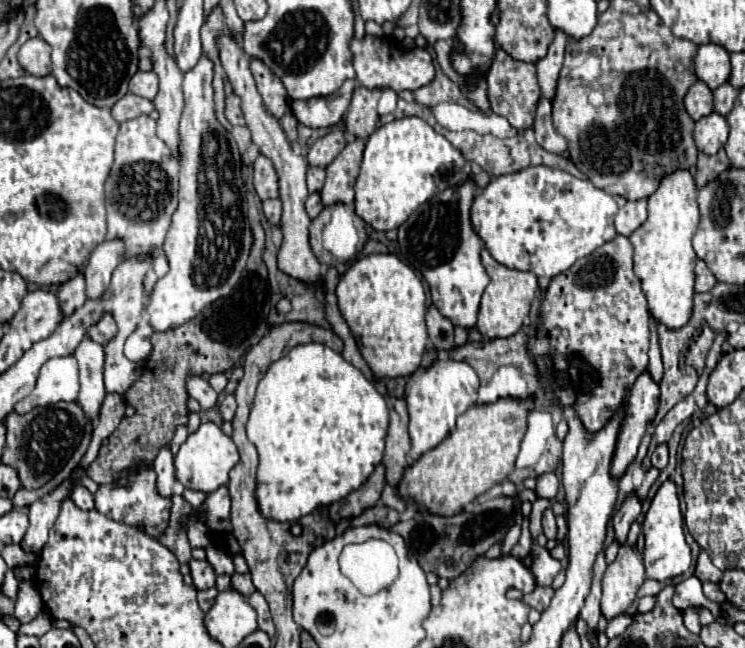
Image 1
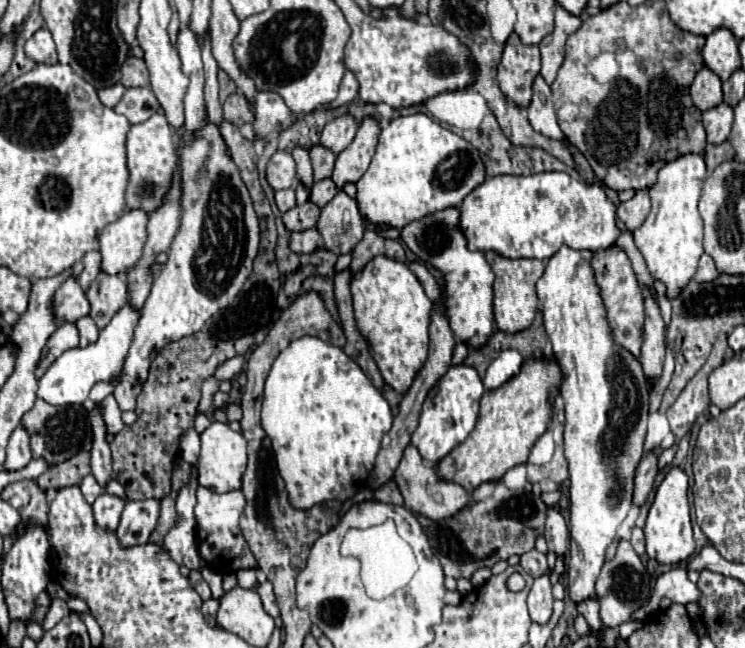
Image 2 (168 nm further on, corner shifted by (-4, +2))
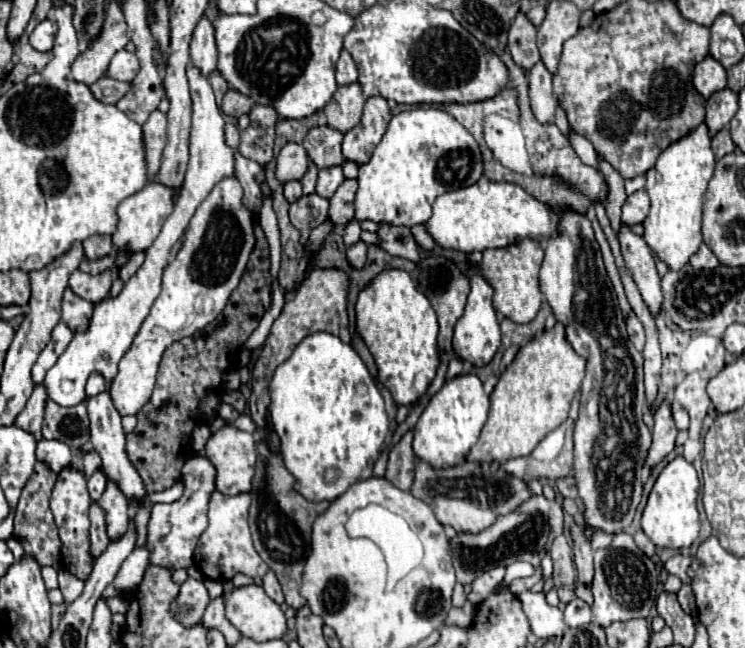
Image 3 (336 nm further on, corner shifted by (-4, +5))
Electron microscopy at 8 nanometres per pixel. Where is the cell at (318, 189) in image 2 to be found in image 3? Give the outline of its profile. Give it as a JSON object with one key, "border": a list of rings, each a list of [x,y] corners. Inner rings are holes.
{"border":[[[334,165],[334,167],[326,167],[326,169],[318,169],[318,185],[316,185],[316,193],[324,199],[330,199],[334,195],[334,191],[340,187],[340,183],[344,181],[342,175],[342,167]]]}

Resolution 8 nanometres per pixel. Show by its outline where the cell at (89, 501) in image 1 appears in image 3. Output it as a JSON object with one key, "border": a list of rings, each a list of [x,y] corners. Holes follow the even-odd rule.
{"border":[[[96,471],[96,473],[88,479],[88,491],[90,491],[92,501],[98,501],[98,499],[102,497],[102,493],[104,493],[104,489],[106,489],[106,483],[108,483],[108,479],[106,479],[106,475],[102,475],[102,471]]]}

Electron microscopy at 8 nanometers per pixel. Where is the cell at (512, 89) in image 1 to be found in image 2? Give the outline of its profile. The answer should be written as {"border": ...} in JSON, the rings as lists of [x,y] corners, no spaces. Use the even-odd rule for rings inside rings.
{"border":[[[510,34],[498,64],[498,84],[502,94],[518,108],[528,108],[532,84],[540,72],[538,46],[522,46],[516,34]]]}

